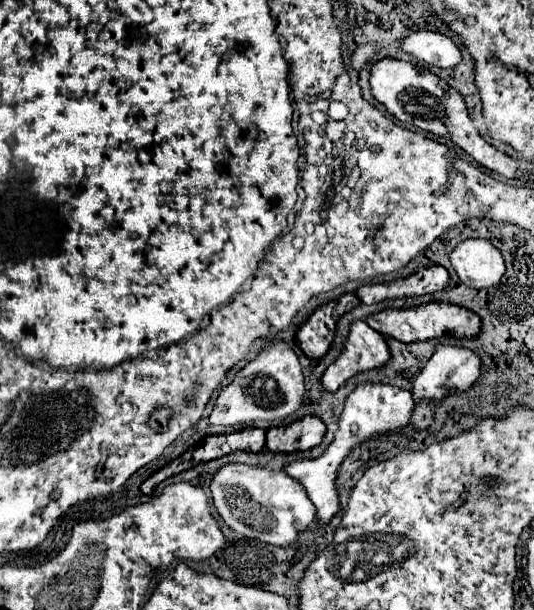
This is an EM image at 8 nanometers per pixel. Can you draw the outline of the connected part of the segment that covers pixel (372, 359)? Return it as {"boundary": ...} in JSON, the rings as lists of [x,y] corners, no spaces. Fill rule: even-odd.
{"boundary":[[[353,321],[343,351],[327,367],[321,383],[327,391],[337,391],[355,373],[381,367],[385,361],[389,361],[385,337],[371,329],[365,321]]]}

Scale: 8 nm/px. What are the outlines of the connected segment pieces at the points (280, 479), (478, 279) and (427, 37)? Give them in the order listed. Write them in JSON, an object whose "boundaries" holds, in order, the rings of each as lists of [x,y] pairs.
{"boundaries":[[[[227,463],[215,471],[209,489],[213,505],[229,529],[271,545],[289,545],[295,541],[317,511],[297,479],[285,475],[285,471],[269,471],[259,465]]],[[[465,239],[451,251],[451,263],[459,279],[475,289],[491,287],[505,275],[501,251],[487,239]]],[[[419,31],[403,39],[401,49],[415,55],[417,59],[447,69],[455,67],[461,61],[461,51],[459,47],[445,35],[441,33],[431,33],[431,31]]]]}

